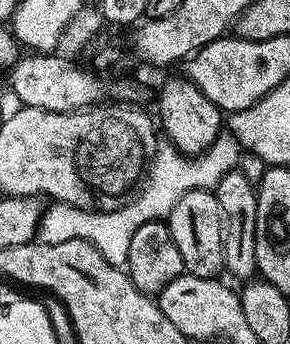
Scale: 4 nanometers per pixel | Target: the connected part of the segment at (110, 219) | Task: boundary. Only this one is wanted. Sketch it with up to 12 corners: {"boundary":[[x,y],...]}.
{"boundary":[[227,131],[194,158],[159,142],[142,190],[114,212],[51,202],[37,238],[86,239],[125,266],[143,223],[239,166]]}

